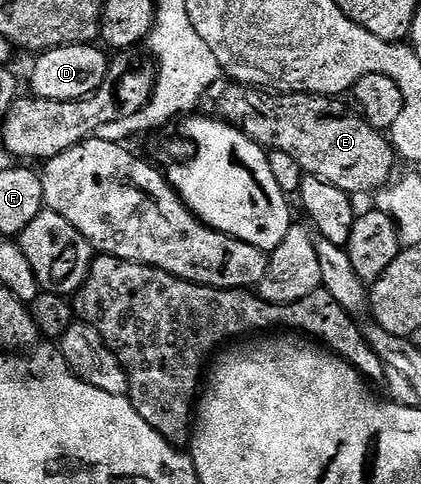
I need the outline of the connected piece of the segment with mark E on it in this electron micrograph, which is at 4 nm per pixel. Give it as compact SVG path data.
M236 82L226 85L212 93L212 115L234 124L269 152L291 154L304 175L331 182L331 186L350 194L376 193L394 179L393 167L399 164L399 157L388 135L371 127L360 115L321 116L320 103L304 92L275 92Z

